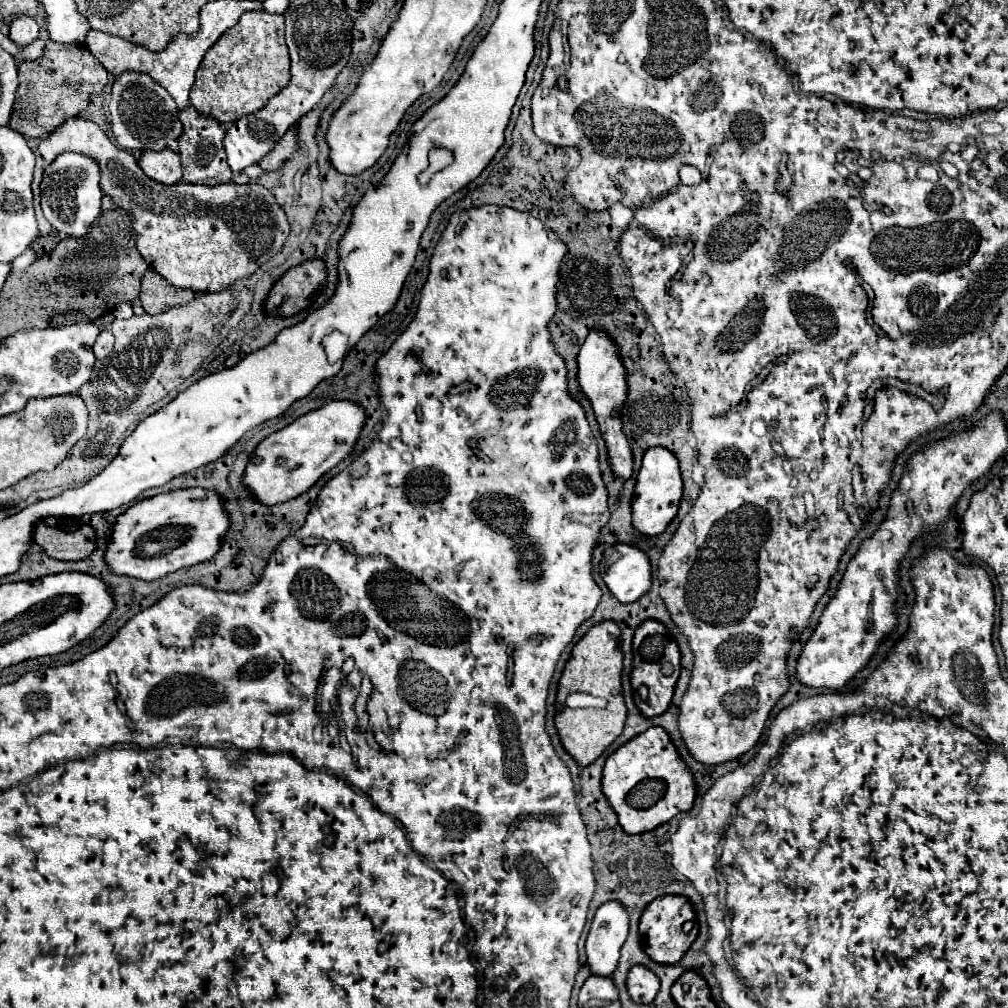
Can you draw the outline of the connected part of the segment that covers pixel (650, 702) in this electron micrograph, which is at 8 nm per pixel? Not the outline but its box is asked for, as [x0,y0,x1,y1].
[630,620,680,718]

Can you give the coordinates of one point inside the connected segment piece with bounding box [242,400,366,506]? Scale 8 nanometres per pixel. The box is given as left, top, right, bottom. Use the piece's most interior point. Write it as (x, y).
(284, 465)

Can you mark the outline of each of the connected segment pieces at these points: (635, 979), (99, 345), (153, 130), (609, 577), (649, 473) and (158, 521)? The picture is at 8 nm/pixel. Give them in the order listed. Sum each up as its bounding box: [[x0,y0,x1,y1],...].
[[626,966,660,1004],[94,330,114,360],[110,72,182,150],[600,544,652,602],[632,446,682,536],[104,488,228,582]]

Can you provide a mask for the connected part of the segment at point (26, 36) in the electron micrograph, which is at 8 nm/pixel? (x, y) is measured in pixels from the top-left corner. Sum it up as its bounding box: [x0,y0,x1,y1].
[10,14,40,46]

